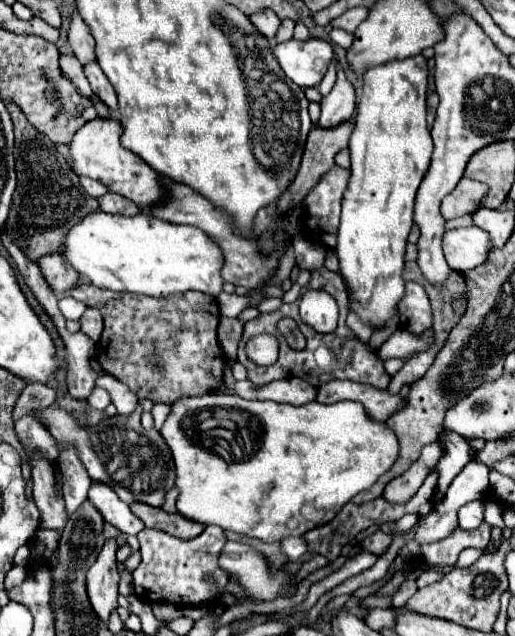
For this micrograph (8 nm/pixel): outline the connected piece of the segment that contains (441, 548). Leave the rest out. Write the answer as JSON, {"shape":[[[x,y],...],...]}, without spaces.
{"shape":[[[482,523],[480,527],[472,529],[472,531],[464,531],[464,529],[454,529],[454,533],[446,539],[434,541],[434,543],[424,543],[420,545],[420,561],[428,563],[428,565],[438,565],[438,567],[454,567],[458,561],[458,555],[462,549],[474,547],[474,549],[486,549],[490,543],[490,535],[488,535],[490,525]]]}

